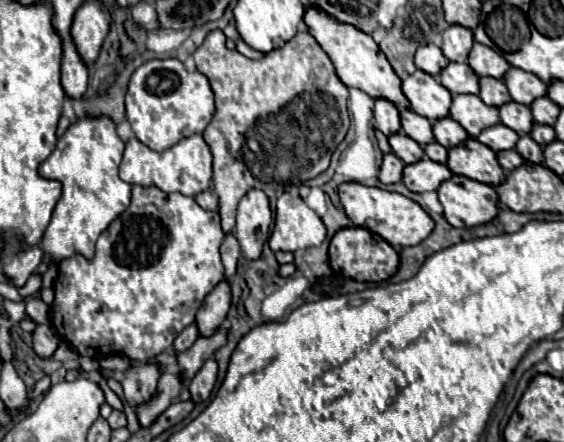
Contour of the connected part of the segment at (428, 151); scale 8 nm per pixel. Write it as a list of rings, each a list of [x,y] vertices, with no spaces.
[[[429,143],[423,147],[425,149],[425,155],[437,163],[447,163],[447,149],[439,143]]]

